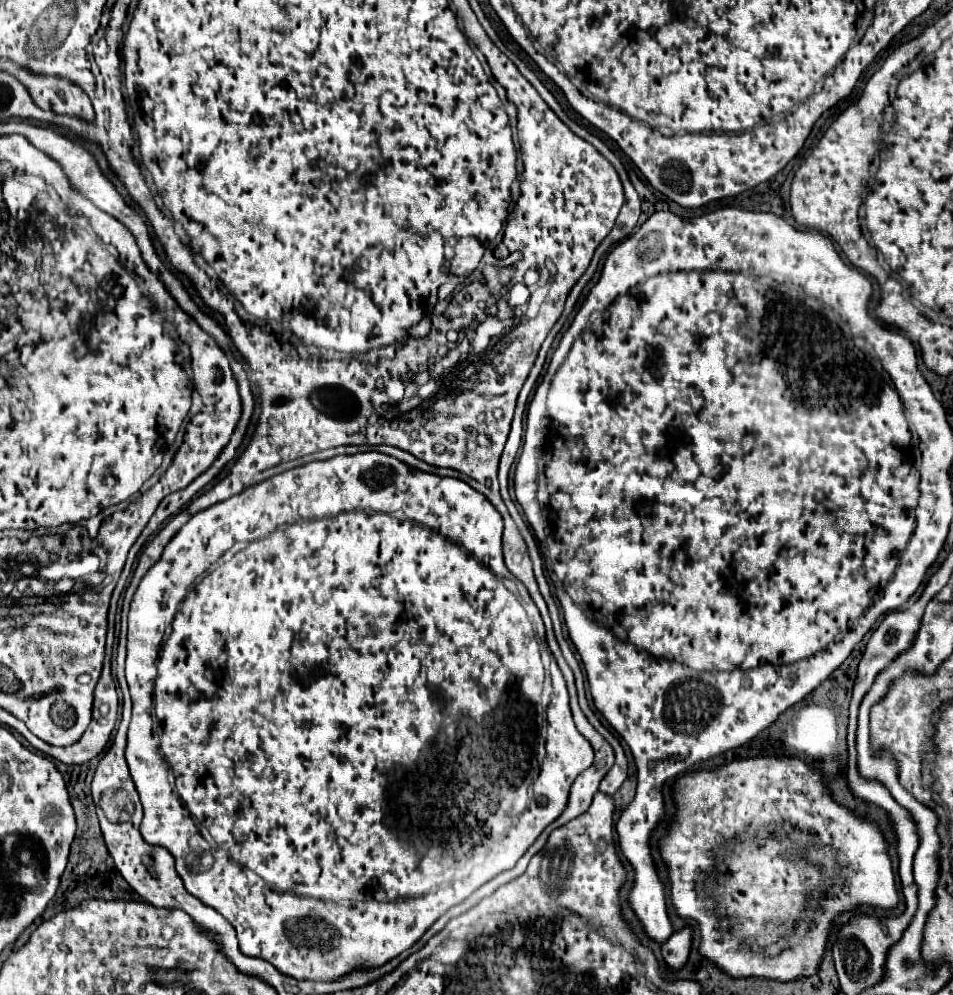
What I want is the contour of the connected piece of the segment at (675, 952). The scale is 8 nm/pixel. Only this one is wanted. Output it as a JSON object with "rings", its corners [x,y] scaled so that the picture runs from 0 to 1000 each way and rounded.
{"rings":[[[718,931],[716,935],[707,937],[697,949],[695,949],[695,961],[701,971],[716,973],[716,969],[722,965],[726,949],[726,933]]]}

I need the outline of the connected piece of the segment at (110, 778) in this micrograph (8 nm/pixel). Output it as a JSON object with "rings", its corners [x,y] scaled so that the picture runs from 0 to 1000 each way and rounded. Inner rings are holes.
{"rings":[[[128,722],[122,742],[120,742],[115,754],[107,760],[107,764],[101,772],[99,784],[97,784],[99,808],[105,808],[105,796],[113,796],[113,792],[130,792],[130,796],[143,796],[139,780],[134,776],[132,762],[130,762],[132,734],[134,734],[134,722]]]}

